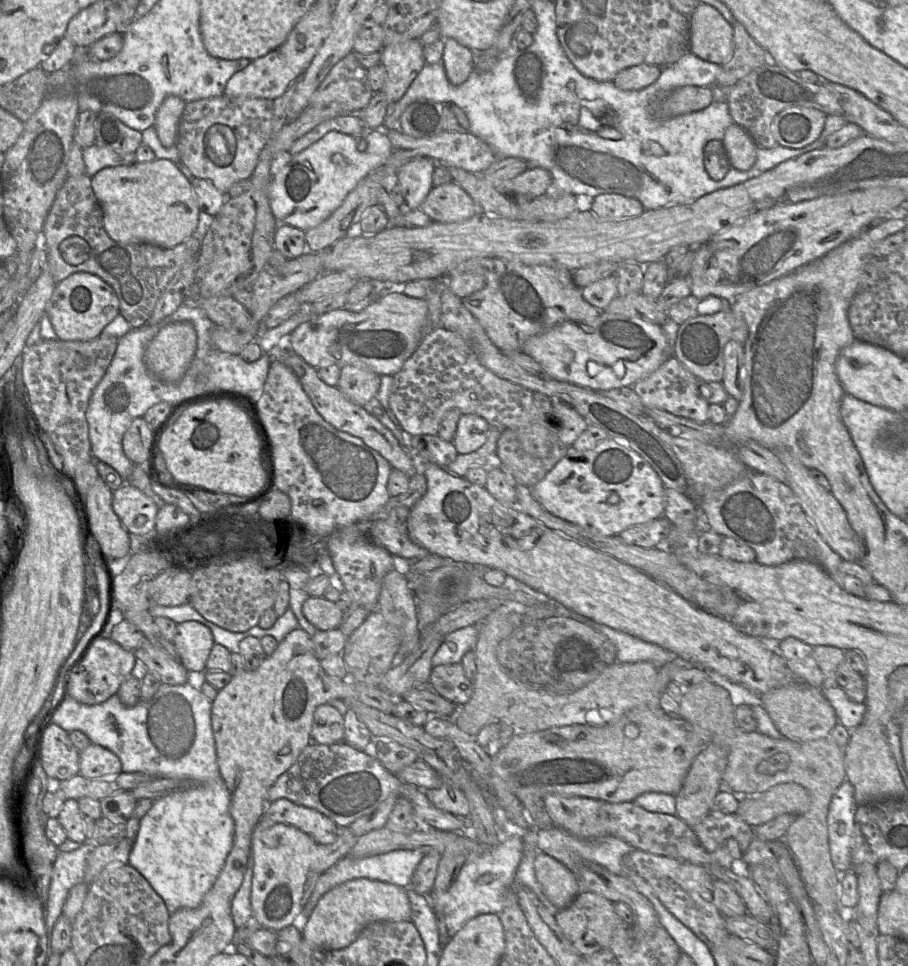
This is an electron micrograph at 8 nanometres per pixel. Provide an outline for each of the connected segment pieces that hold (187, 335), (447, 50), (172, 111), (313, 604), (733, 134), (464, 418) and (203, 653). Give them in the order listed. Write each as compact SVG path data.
M191 322L164 326L144 352L147 369L168 383L178 382L190 366L197 348L197 334Z
M441 38L444 42L444 51L441 63L446 76L452 85L459 86L474 70L474 53L455 39Z
M169 95L158 108L153 127L157 131L160 142L167 148L176 145L178 127L186 104L182 98Z
M309 597L303 604L303 615L317 630L339 629L343 612L325 597Z
M733 123L725 131L721 142L731 168L739 171L752 168L757 158L758 146L743 128Z
M462 414L452 440L457 453L468 454L478 450L486 442L490 428L481 416Z
M185 621L177 624L172 639L179 661L188 672L205 672L206 662L215 644L211 630L197 622Z

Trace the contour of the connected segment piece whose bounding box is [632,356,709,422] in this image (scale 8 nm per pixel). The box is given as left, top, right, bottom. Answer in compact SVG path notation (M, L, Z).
M674 356L668 357L657 370L635 383L632 389L646 407L662 409L696 422L709 420L709 403L699 395L698 378Z

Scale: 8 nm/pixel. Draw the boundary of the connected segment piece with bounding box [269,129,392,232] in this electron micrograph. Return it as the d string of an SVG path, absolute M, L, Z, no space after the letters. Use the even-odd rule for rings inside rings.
M372 129L359 136L330 131L295 156L289 152L279 152L274 158L273 177L269 187L270 207L274 217L279 224L288 224L305 232L318 226L365 177L385 165L391 148L385 131ZM336 153L346 158L345 166L332 161Z

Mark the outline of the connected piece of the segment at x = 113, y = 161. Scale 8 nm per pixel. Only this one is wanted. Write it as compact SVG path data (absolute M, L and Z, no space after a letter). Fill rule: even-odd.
M97 144L82 149L82 158L89 177L103 168L127 166L137 162L134 153L117 154L112 149Z

